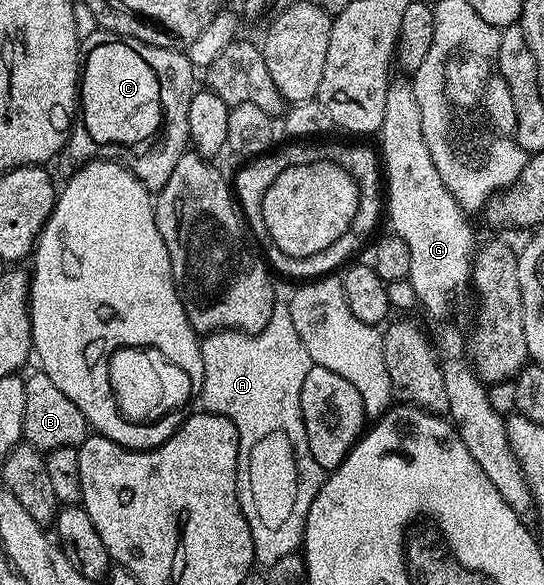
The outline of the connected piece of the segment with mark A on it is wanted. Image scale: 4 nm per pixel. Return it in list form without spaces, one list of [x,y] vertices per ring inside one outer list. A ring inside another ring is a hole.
[[[283,304],[276,305],[269,324],[265,324],[261,332],[242,334],[240,330],[217,330],[206,335],[199,347],[203,361],[202,409],[208,414],[224,414],[237,428],[239,503],[255,541],[256,563],[266,568],[281,560],[281,556],[300,549],[309,508],[323,487],[325,471],[313,460],[313,452],[309,452],[301,412],[301,384],[305,384],[305,376],[313,363],[309,352],[305,352],[305,344],[301,344],[301,336],[297,336],[297,328],[293,328],[293,316]]]

